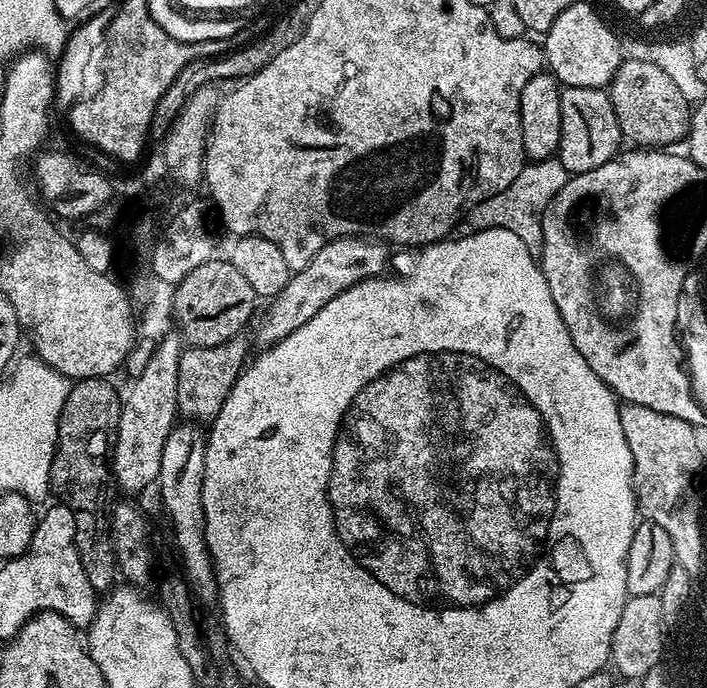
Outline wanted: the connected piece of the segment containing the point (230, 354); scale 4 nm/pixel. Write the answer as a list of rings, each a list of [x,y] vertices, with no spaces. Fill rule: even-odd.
[[[238,335],[218,346],[190,346],[181,351],[178,368],[178,410],[183,415],[188,415],[185,417],[196,422],[215,419],[249,359],[248,344],[244,339],[243,335]]]

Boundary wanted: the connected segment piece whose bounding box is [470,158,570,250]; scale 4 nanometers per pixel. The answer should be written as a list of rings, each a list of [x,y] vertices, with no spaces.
[[[558,158],[525,163],[518,178],[514,178],[514,182],[510,182],[510,186],[506,186],[506,190],[486,198],[481,204],[472,208],[471,227],[476,230],[481,228],[514,230],[514,234],[518,234],[518,238],[522,238],[522,242],[526,242],[528,248],[543,249],[546,213],[552,207],[558,190],[562,190],[562,186],[566,186],[569,175]]]

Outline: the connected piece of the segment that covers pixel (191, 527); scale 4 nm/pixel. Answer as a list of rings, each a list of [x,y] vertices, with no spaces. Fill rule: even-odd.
[[[177,422],[172,425],[170,434],[166,438],[166,446],[162,446],[162,466],[160,467],[160,479],[158,481],[158,497],[163,504],[163,511],[166,513],[167,523],[172,523],[176,531],[176,548],[180,551],[180,564],[184,581],[188,584],[189,593],[197,601],[204,604],[215,605],[220,599],[218,590],[218,578],[216,568],[212,565],[212,555],[206,542],[206,514],[202,506],[202,482],[204,481],[204,467],[206,466],[206,432],[199,423]]]

